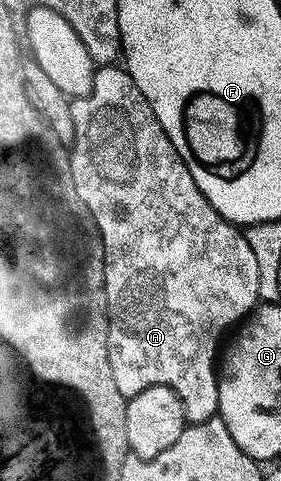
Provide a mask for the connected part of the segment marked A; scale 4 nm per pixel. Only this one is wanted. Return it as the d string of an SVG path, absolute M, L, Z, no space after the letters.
M117 64L100 67L93 75L93 91L82 98L72 99L70 110L71 118L74 120L75 136L69 155L69 167L75 192L88 210L90 219L95 223L95 229L105 251L105 293L109 296L117 294L117 310L121 313L118 318L115 318L115 325L109 335L109 371L115 380L115 388L119 388L121 395L128 400L152 386L166 386L180 396L185 409L186 423L205 422L217 414L219 381L217 345L221 342L221 333L229 329L232 331L254 309L255 303L261 298L259 268L255 264L251 244L247 244L244 233L223 216L219 216L219 212L215 212L207 196L203 196L187 164L179 156L175 144L171 144L167 132L163 132L151 104L147 104L143 92L139 92L128 70Z

